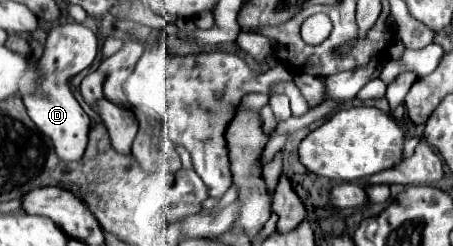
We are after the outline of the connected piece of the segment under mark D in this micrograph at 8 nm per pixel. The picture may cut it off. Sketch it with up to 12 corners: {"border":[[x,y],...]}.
{"border":[[79,23],[51,27],[23,99],[59,159],[81,159],[89,117],[69,81],[99,51]]}

